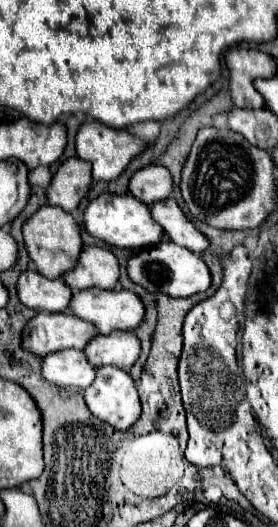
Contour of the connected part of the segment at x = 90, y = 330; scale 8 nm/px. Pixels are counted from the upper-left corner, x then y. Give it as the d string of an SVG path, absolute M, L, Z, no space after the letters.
M39 312L25 324L23 348L35 356L45 356L65 348L85 348L95 336L93 324L69 314Z

